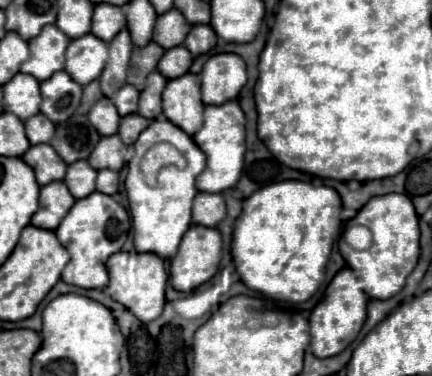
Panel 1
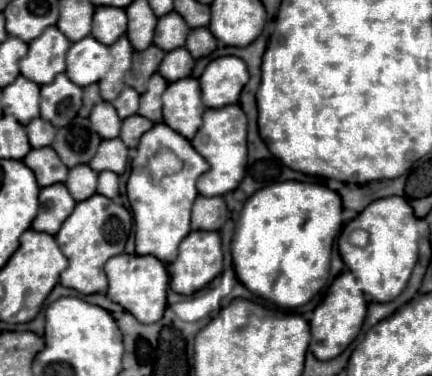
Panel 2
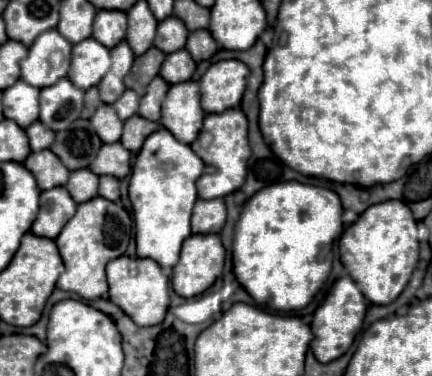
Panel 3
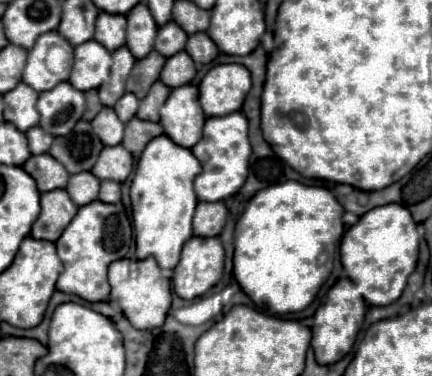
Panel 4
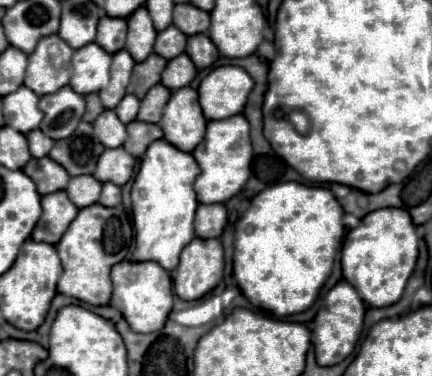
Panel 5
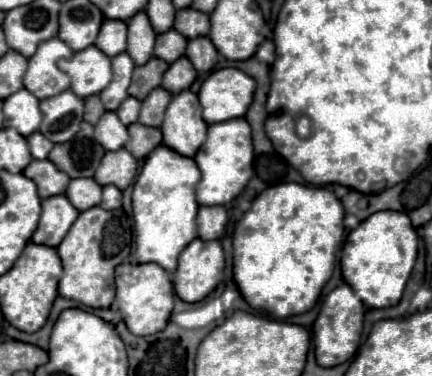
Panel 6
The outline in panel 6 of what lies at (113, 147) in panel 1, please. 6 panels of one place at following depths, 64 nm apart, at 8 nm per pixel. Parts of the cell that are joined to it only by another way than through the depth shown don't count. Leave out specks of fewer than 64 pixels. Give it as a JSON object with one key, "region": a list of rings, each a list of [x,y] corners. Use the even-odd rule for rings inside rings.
{"region":[[[120,148],[116,152],[106,152],[104,154],[104,160],[100,162],[100,168],[96,170],[94,180],[100,186],[114,184],[116,188],[124,190],[134,182],[136,172],[138,172],[136,158],[128,150]]]}

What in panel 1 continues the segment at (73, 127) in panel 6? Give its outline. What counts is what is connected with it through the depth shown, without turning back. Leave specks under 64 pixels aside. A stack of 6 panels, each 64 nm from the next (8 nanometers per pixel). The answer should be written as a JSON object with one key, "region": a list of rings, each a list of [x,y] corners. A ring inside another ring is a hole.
{"region":[[[60,70],[56,72],[56,76],[52,76],[52,80],[44,80],[44,84],[40,84],[40,92],[42,92],[40,112],[48,116],[54,124],[62,124],[80,106],[82,86],[76,84],[68,76],[68,72]]]}

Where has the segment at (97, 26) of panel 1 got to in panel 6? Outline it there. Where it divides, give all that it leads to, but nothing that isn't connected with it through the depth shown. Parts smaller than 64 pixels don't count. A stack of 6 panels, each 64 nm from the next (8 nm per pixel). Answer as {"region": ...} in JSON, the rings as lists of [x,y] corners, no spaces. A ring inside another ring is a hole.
{"region":[[[104,20],[104,28],[100,28],[100,36],[96,38],[96,48],[110,58],[126,52],[126,24],[120,20]]]}

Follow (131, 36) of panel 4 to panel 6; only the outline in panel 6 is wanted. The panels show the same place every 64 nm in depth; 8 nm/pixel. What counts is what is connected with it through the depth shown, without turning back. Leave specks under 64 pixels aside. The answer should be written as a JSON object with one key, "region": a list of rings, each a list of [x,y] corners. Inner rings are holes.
{"region":[[[138,12],[126,24],[128,24],[128,54],[132,56],[134,64],[142,66],[152,58],[156,32],[152,30],[146,12]]]}

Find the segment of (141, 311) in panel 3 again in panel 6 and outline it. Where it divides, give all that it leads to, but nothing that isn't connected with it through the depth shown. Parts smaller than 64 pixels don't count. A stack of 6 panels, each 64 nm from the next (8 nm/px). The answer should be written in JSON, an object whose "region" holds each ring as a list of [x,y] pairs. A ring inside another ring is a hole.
{"region":[[[124,262],[116,268],[116,306],[128,330],[136,336],[150,336],[166,328],[174,308],[174,286],[164,268],[158,264],[130,264]]]}

